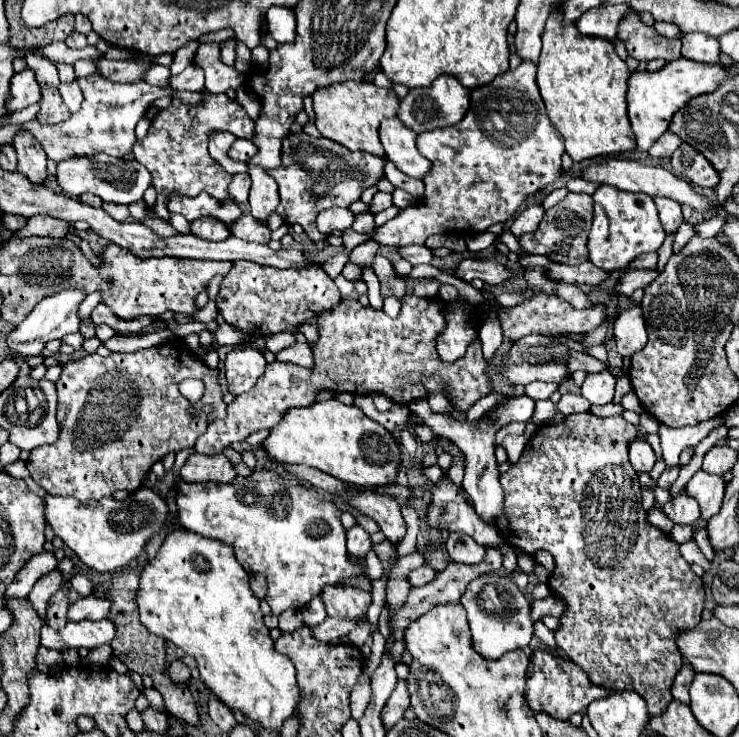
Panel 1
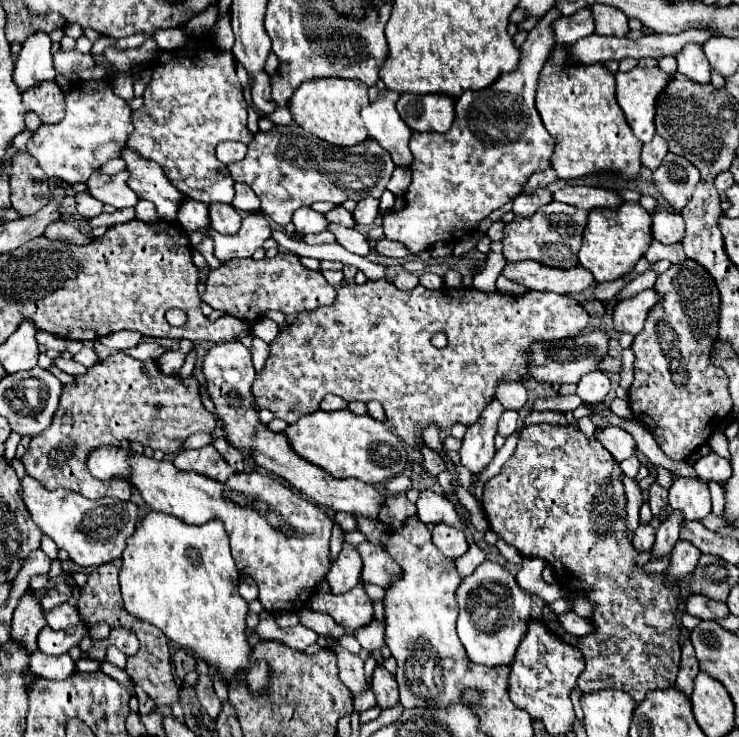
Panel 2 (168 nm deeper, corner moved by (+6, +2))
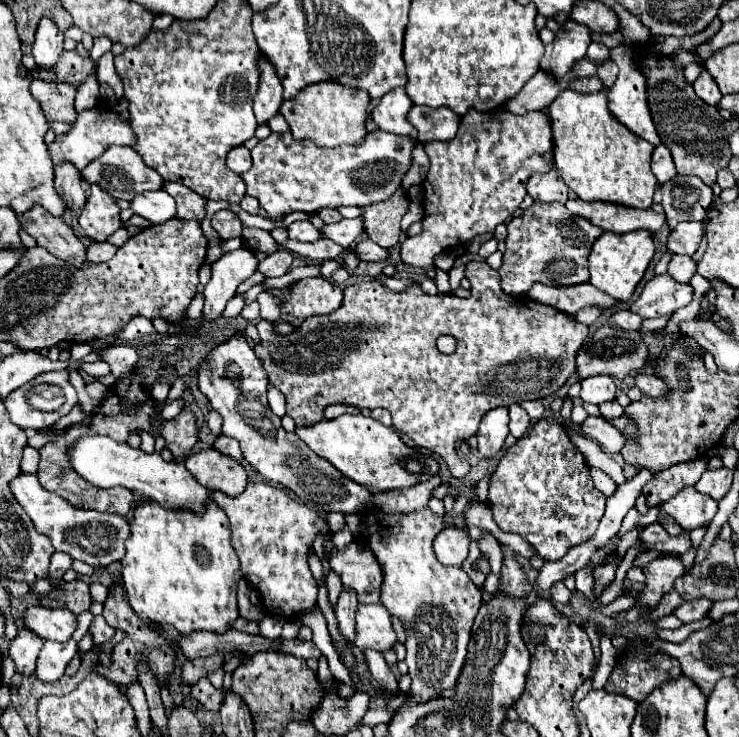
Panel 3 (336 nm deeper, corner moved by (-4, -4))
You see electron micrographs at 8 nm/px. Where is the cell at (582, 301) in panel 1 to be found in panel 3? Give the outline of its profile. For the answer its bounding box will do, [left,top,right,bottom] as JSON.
[610,310,642,330]

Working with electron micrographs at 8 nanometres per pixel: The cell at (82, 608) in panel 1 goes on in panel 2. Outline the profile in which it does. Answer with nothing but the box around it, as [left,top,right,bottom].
[46,602,80,630]

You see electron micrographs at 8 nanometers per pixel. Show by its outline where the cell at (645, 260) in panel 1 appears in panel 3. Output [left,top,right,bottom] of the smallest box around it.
[668,256,696,282]

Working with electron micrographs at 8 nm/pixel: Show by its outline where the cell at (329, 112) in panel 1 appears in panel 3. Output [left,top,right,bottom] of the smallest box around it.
[280,82,370,148]

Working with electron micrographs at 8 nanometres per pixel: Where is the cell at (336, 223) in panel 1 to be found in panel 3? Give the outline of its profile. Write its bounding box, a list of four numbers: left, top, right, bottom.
[286,220,318,242]

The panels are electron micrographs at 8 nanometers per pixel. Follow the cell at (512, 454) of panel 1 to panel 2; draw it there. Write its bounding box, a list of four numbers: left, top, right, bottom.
[498,410,518,438]

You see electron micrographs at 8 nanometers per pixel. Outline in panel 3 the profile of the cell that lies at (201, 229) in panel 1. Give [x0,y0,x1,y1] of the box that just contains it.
[162,182,206,222]

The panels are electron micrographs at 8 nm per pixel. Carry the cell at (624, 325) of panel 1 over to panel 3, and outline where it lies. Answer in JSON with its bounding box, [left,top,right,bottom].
[632,274,692,318]

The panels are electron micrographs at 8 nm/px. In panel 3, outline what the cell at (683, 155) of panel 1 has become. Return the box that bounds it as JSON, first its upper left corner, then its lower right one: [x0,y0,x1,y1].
[662,174,712,230]

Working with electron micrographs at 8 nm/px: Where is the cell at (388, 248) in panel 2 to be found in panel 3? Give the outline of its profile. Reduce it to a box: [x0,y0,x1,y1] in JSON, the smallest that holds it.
[356,238,388,262]

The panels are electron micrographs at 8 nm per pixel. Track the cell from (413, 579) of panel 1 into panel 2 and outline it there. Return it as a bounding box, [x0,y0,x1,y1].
[358,542,402,588]

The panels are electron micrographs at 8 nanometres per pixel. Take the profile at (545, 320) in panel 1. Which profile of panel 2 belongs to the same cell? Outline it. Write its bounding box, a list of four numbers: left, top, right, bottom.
[252,280,586,446]

